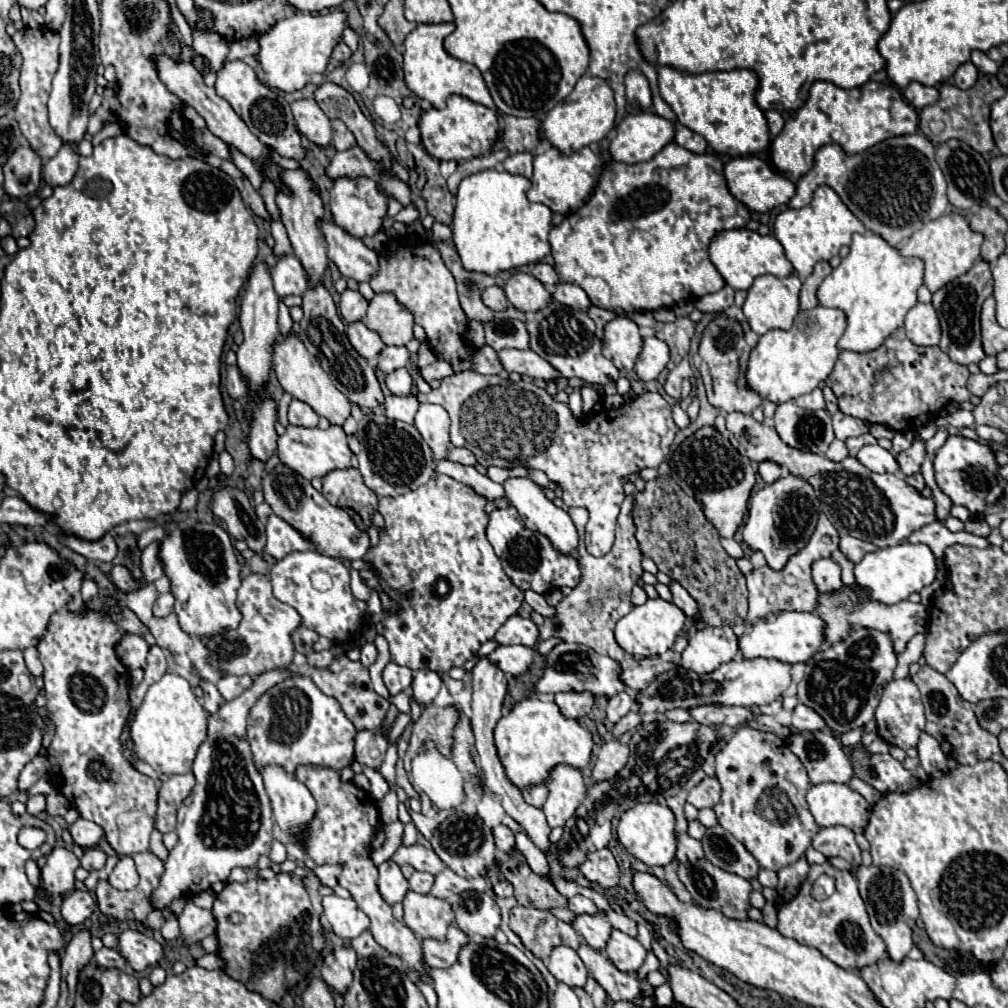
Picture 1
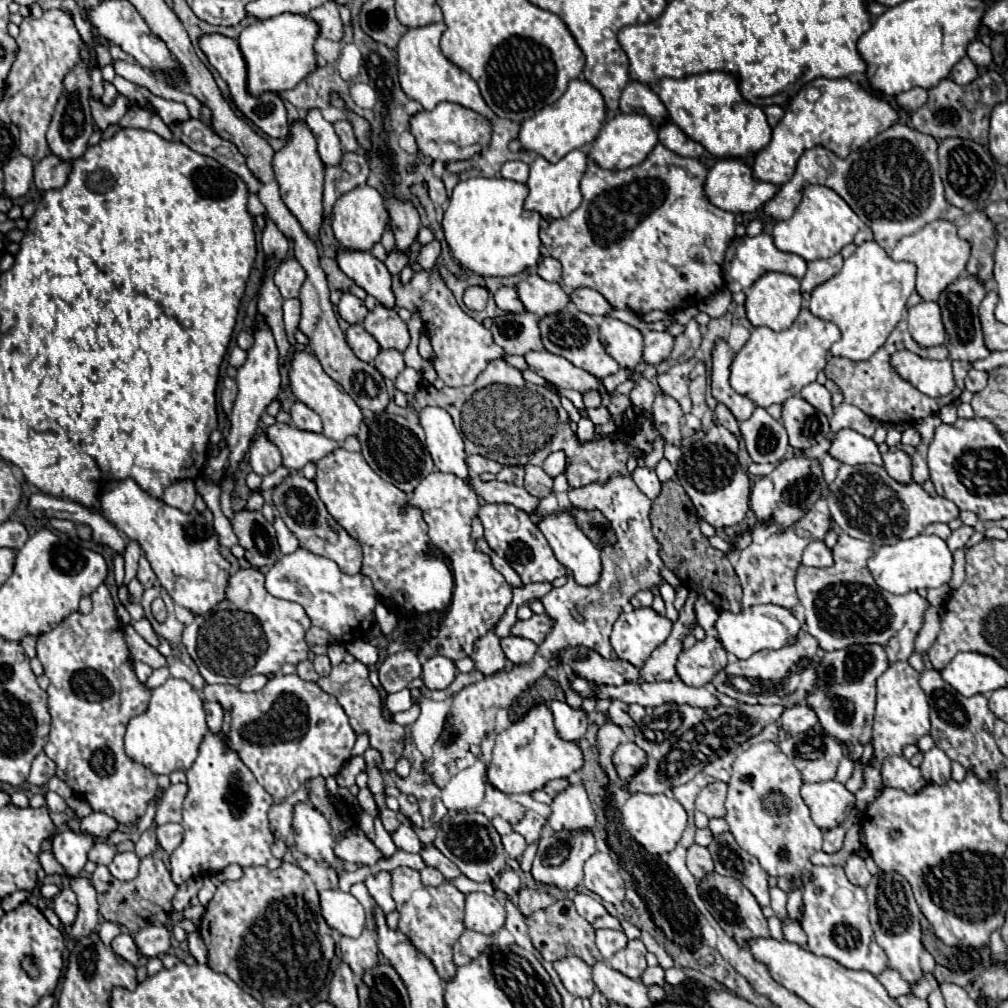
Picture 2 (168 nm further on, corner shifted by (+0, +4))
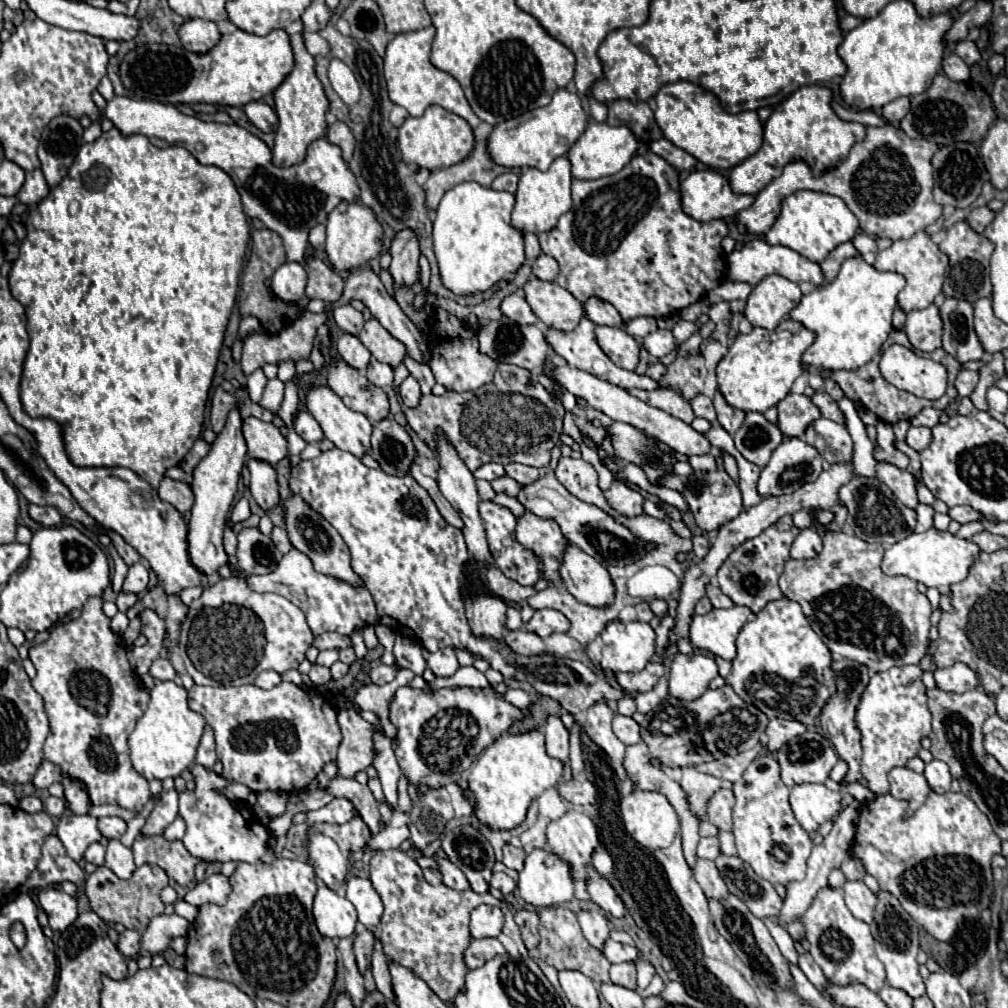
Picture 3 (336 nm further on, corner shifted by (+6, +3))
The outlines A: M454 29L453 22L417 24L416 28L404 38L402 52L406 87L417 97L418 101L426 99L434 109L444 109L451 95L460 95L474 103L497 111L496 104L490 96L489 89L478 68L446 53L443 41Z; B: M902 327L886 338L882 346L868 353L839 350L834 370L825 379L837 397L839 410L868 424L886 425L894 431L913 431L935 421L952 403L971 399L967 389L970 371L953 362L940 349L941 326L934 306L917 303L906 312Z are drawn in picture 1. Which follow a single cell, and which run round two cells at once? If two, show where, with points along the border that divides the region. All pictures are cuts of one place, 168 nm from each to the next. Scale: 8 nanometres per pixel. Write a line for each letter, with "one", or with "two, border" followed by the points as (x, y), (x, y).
A: one
B: two, border (906, 333), (915, 344), (938, 346)

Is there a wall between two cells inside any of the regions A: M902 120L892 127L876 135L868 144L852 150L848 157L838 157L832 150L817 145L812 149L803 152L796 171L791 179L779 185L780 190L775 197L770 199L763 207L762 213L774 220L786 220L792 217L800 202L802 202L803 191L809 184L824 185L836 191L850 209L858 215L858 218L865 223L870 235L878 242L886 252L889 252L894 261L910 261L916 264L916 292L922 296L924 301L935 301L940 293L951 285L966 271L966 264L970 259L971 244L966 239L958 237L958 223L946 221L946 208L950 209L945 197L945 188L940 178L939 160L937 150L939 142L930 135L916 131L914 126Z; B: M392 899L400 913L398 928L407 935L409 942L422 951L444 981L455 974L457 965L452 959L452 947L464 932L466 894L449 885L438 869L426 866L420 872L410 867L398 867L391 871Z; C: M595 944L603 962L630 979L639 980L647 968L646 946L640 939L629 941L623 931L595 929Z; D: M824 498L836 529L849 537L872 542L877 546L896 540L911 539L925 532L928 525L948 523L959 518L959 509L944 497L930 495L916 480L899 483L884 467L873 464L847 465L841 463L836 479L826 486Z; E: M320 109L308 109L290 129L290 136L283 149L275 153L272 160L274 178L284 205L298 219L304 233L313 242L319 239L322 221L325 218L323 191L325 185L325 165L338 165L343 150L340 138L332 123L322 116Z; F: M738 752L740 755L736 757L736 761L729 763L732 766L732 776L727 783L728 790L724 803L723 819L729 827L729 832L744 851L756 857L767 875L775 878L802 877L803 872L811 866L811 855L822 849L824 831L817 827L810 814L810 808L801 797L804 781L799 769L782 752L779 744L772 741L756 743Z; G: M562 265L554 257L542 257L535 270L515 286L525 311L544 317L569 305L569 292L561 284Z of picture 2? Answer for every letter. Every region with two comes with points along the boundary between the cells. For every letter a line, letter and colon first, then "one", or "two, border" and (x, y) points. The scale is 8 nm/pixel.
A: two, border (945, 217), (941, 216), (936, 220), (931, 220), (913, 233), (907, 234), (890, 252)
B: two, border (419, 872), (418, 874), (423, 884), (439, 885), (446, 881)
C: two, border (628, 940), (609, 959), (609, 962)
D: one
E: two, border (302, 118), (316, 142), (319, 158), (325, 164)
F: one
G: two, border (535, 269), (544, 279), (560, 282)

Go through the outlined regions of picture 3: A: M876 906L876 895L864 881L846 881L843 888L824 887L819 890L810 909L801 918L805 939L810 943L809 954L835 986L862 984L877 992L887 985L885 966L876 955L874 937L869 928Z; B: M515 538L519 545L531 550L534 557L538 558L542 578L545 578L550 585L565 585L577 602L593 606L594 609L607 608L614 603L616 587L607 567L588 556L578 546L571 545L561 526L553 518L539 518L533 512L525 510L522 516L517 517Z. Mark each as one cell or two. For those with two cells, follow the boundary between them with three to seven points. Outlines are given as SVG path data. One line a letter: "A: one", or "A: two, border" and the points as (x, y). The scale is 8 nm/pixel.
A: two, border (843, 888), (844, 903), (849, 911), (858, 920), (864, 921), (868, 925)
B: two, border (570, 545), (565, 549), (559, 567), (563, 584)

